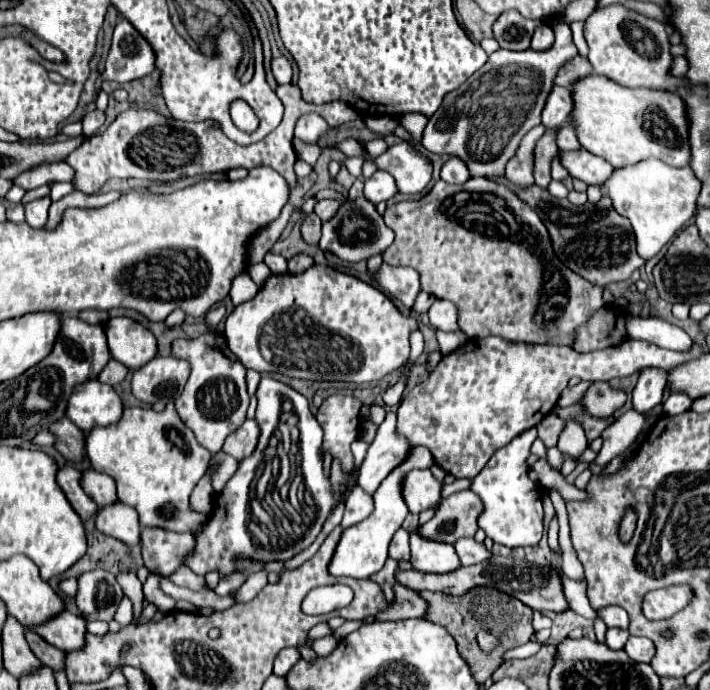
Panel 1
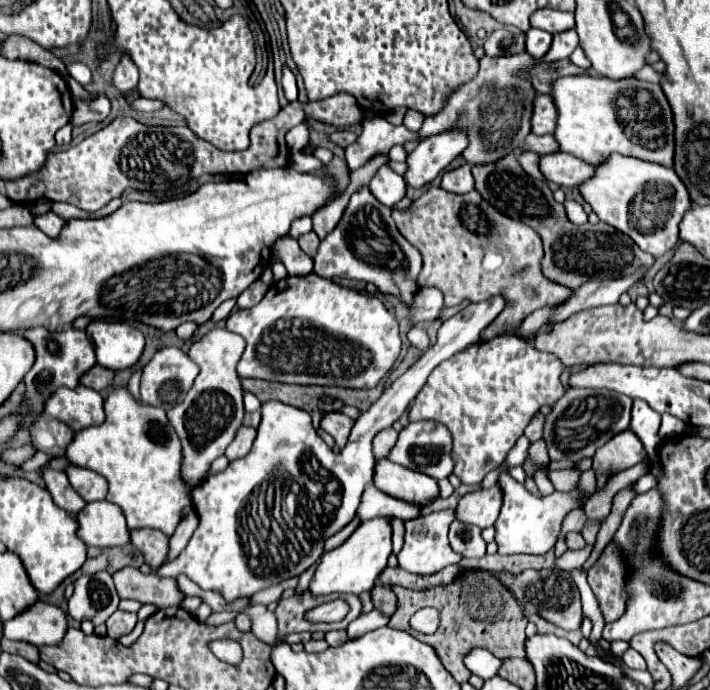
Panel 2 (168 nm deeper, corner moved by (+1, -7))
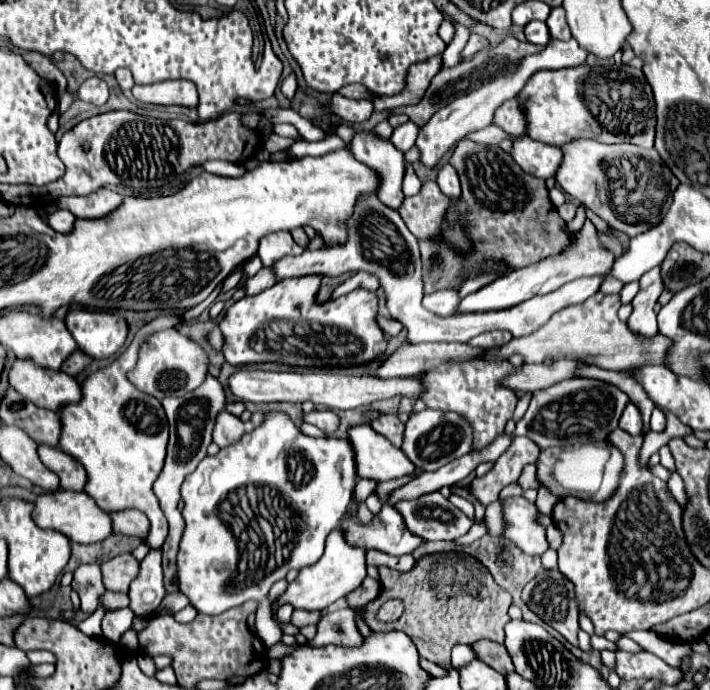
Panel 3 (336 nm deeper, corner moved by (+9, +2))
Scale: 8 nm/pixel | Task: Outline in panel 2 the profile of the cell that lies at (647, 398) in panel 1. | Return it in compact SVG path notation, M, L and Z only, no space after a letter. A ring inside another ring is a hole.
M633 401L631 431L641 439L651 461L659 459L659 455L657 455L659 445L661 445L661 437L657 435L659 423L661 423L661 415L655 413L645 401Z

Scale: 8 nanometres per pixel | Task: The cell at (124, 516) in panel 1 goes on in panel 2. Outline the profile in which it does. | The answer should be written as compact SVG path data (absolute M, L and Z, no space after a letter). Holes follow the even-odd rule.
M95 501L87 503L77 515L77 537L87 543L87 547L115 547L115 545L127 545L129 543L129 529L125 525L125 517L121 509L109 501Z

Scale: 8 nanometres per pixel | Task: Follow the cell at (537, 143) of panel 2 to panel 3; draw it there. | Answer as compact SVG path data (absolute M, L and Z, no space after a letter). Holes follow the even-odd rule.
M491 124L491 126L487 126L487 128L483 128L483 130L479 130L479 132L473 132L471 136L467 136L469 140L475 140L475 142L481 142L481 144L501 144L505 138L509 138L509 140L515 140L515 138L519 138L519 136L511 136L511 134L507 134L505 130L501 130L499 126L495 126L495 124Z

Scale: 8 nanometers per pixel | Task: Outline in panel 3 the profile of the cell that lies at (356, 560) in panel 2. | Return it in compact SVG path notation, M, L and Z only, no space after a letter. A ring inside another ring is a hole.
M335 528L329 536L327 536L327 544L325 544L325 552L323 556L311 564L299 570L299 576L295 578L295 582L291 582L285 590L285 594L279 598L279 602L275 604L275 610L289 602L293 604L293 608L303 608L303 610L325 610L329 604L333 604L335 600L347 596L351 590L359 588L359 584L365 580L367 576L367 566L365 566L365 554L367 548L363 546L355 546L349 544L345 538L345 532L341 528Z

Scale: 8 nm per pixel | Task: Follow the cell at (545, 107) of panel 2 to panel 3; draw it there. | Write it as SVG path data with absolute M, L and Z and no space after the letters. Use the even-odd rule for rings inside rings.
M519 96L507 100L503 106L497 108L493 124L501 126L505 132L511 132L515 136L517 134L525 134L525 130L527 130L527 118L525 118L525 114L521 110Z

